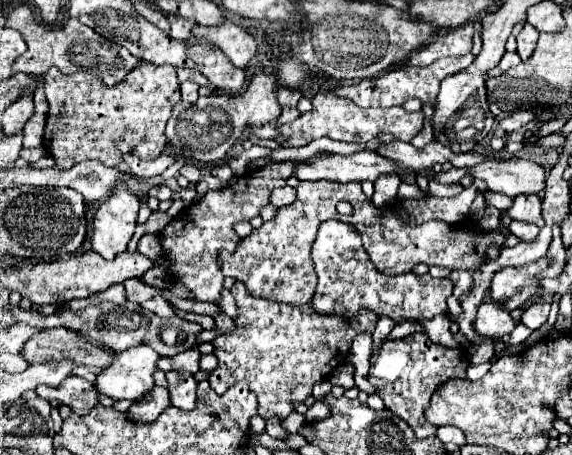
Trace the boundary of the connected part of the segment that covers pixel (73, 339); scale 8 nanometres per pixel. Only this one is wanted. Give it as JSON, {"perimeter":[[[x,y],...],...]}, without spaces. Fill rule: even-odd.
{"perimeter":[[[55,327],[35,333],[21,349],[21,357],[31,365],[45,363],[45,359],[57,361],[69,357],[77,365],[93,365],[97,369],[105,369],[115,357],[115,353],[97,347],[95,343],[71,329]]]}

